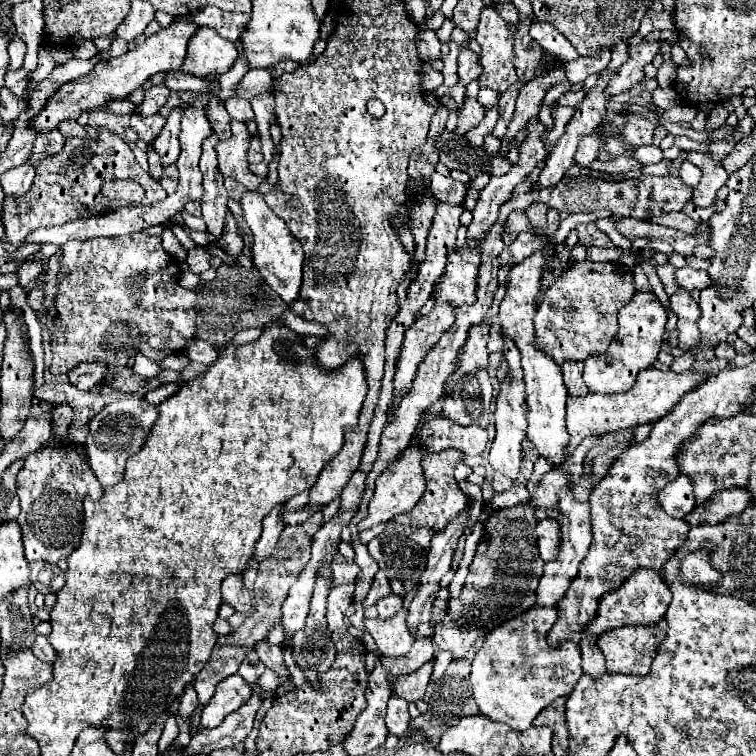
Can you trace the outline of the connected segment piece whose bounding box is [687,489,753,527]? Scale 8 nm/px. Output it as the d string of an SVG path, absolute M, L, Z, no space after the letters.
M733 489L733 491L723 491L723 493L717 493L715 499L711 499L709 503L705 505L699 505L697 509L693 509L689 515L687 515L687 523L693 527L693 525L717 525L721 523L723 519L731 517L731 515L739 515L747 503L751 503L751 493L747 489Z

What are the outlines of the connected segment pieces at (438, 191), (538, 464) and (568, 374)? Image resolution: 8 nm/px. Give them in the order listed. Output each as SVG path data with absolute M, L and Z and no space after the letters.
M441 173L431 175L431 193L437 201L445 203L463 203L465 199L465 183L453 181Z
M537 459L535 461L535 471L533 471L533 475L531 475L531 479L529 479L529 493L533 493L535 491L535 487L537 487L537 481L545 475L545 473L549 473L553 469L553 465L547 461L547 459Z
M567 363L563 367L563 381L567 385L569 395L573 397L583 397L589 393L585 383L583 383L583 363Z

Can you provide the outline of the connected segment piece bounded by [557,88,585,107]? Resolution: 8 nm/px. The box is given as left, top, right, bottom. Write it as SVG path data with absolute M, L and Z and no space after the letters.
M583 88L577 91L577 93L565 93L559 97L557 103L562 106L574 107L585 97L585 91Z

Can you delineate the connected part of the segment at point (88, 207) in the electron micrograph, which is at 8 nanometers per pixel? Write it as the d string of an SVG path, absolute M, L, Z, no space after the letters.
M107 129L99 131L99 139L67 139L59 155L46 157L39 167L33 181L33 187L21 199L5 197L3 205L3 225L7 243L19 247L25 243L25 237L39 227L55 227L75 219L87 219L93 215L105 215L115 211L119 205L111 205L109 199L101 193L105 179L133 179L145 189L141 205L153 205L167 197L165 189L148 172L139 167L129 145L115 133Z

